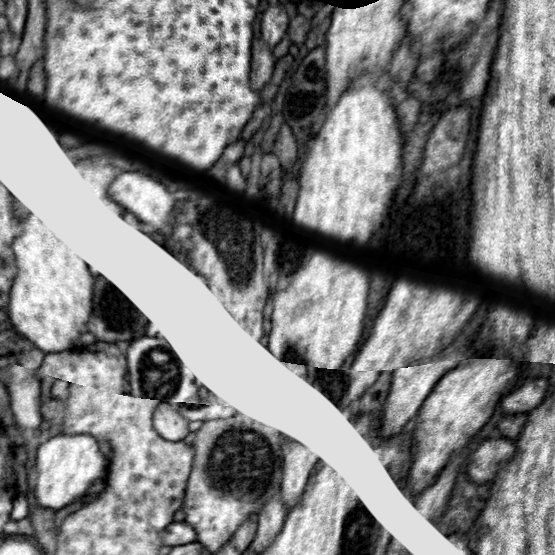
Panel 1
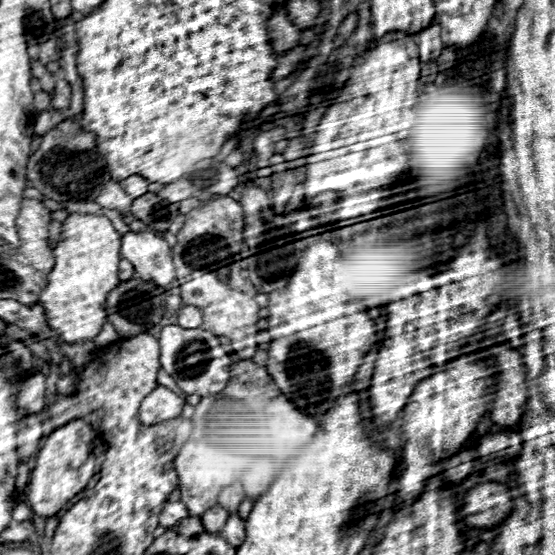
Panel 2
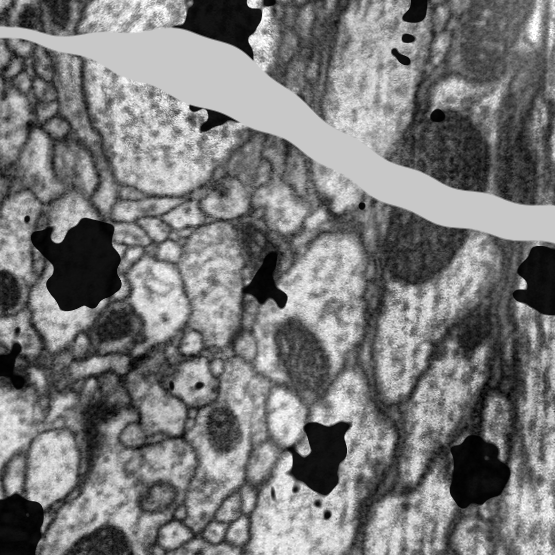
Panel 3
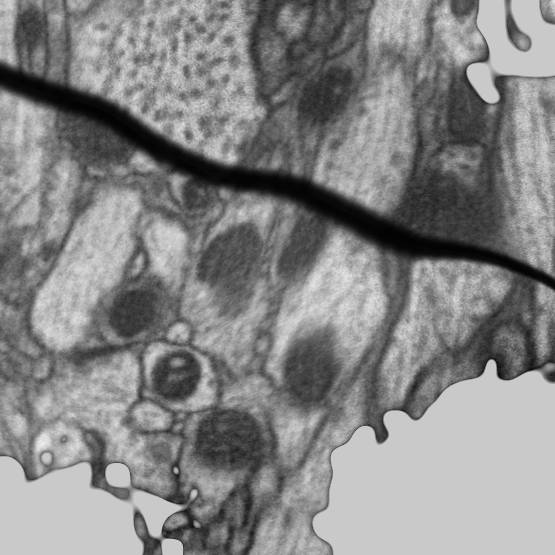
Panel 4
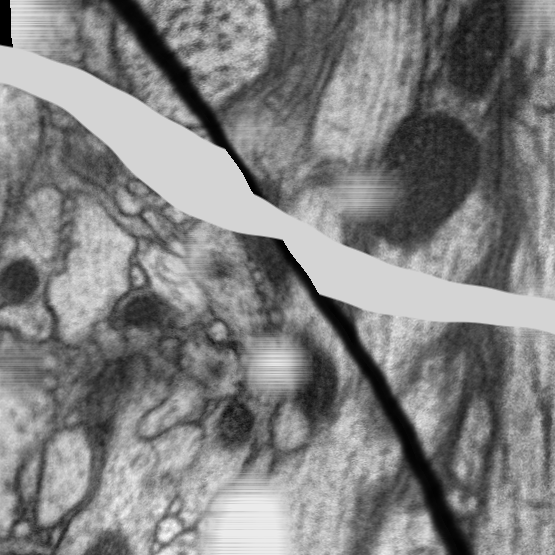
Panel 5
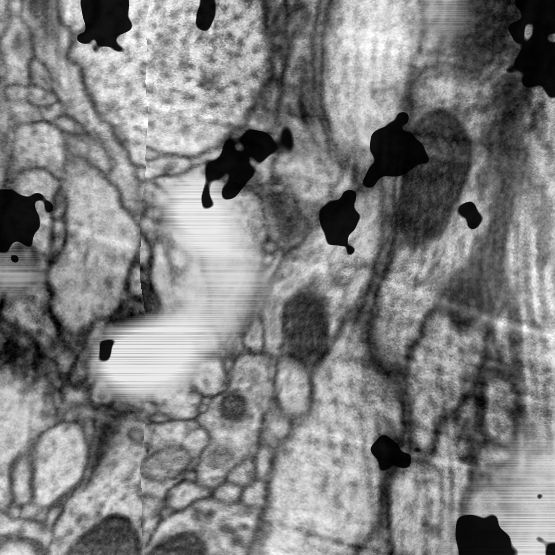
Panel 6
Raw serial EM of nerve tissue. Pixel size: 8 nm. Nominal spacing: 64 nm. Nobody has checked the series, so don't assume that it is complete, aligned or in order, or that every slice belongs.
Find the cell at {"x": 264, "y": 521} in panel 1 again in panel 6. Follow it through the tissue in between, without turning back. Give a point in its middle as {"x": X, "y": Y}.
{"x": 278, "y": 423}

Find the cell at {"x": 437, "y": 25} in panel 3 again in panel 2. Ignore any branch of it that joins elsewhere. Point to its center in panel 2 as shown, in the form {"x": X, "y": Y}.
{"x": 428, "y": 75}

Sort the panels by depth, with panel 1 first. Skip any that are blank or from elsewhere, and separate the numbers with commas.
1, 4, 2, 5, 3, 6

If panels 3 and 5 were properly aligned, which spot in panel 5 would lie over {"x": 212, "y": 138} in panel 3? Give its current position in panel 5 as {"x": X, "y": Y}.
{"x": 211, "y": 87}

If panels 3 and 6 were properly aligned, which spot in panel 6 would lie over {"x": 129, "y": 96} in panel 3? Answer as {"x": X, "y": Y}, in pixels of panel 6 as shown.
{"x": 136, "y": 92}

